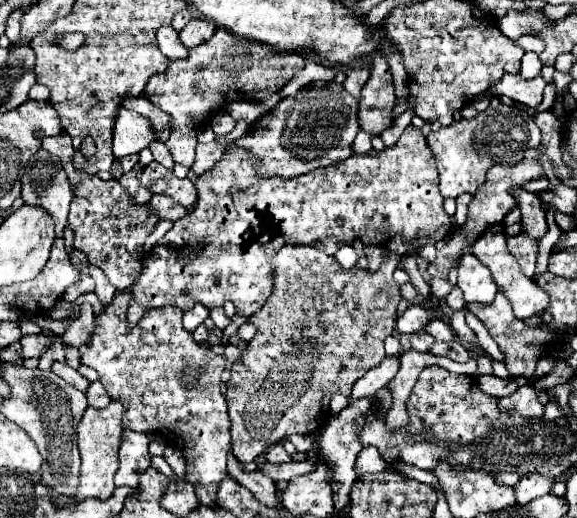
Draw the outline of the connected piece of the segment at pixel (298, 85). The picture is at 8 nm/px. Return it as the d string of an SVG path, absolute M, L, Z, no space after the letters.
M307 58L307 60L305 60L303 72L299 72L299 76L295 76L289 84L285 84L285 86L281 88L281 96L289 96L291 90L293 90L293 86L295 86L295 92L297 92L297 90L301 90L303 86L313 84L313 82L319 82L319 80L331 82L333 76L335 76L335 70L333 70L333 68L321 66L321 64L313 62L311 58Z

